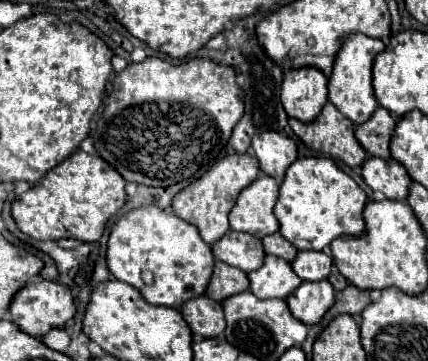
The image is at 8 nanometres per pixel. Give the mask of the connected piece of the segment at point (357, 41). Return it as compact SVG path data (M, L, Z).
M356 33L356 35L346 35L346 39L342 39L340 49L336 53L332 75L328 77L328 99L354 125L364 123L372 115L372 111L378 107L374 91L372 91L372 69L370 67L372 67L372 59L380 51L384 51L384 47L386 45L380 39L368 37L364 33Z

